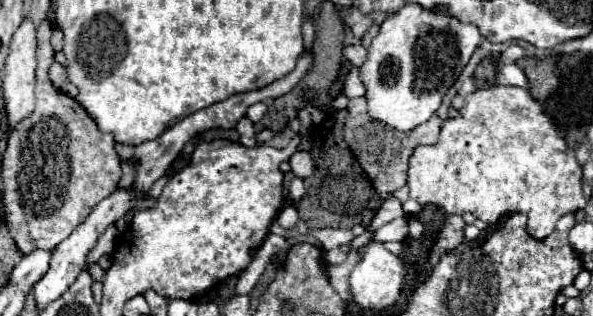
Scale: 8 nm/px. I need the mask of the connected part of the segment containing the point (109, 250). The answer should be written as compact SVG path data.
M115 225L107 228L104 234L98 239L96 246L90 251L87 257L86 266L91 263L97 263L104 255L111 255L114 251L114 242L118 237L119 232Z

